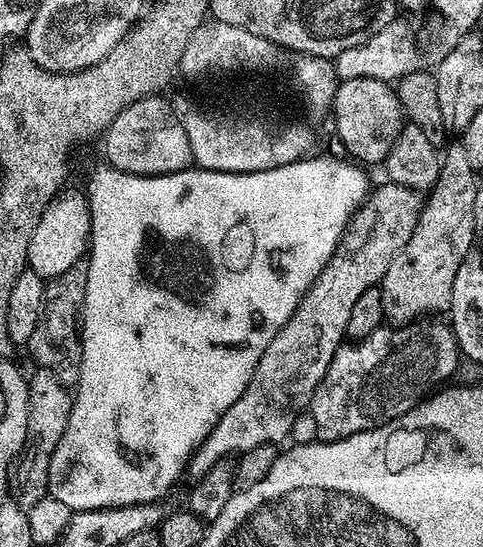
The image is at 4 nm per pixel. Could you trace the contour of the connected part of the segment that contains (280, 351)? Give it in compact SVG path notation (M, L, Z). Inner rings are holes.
M390 180L384 181L384 186L379 186L368 195L367 201L356 211L351 224L348 226L346 233L343 234L342 241L339 242L338 249L335 250L334 257L331 258L329 264L323 269L318 276L317 281L311 286L309 292L301 300L301 304L297 304L297 308L293 312L293 316L289 316L289 320L285 324L285 328L281 328L281 332L277 332L277 336L273 336L273 341L270 342L269 348L265 348L265 352L261 355L261 360L257 364L257 368L253 372L253 376L249 380L249 384L245 388L243 397L237 400L237 404L233 404L233 408L229 408L229 412L225 412L225 416L221 416L221 420L217 420L217 424L213 428L213 432L209 432L209 436L203 441L199 447L195 449L189 463L189 474L192 474L192 479L198 480L206 476L207 473L215 466L220 465L224 460L232 454L238 456L249 452L253 448L261 448L262 446L275 446L283 442L291 434L291 429L295 426L295 421L299 418L299 413L306 411L311 405L313 396L317 392L317 388L321 384L321 380L325 376L325 372L329 368L329 364L333 360L333 356L337 352L337 348L343 345L347 338L347 325L349 324L349 315L353 312L353 304L357 304L358 298L363 295L365 288L370 286L379 286L383 281L385 272L389 268L389 264L393 264L393 256L397 256L397 252L401 252L401 248L405 248L405 244L409 244L409 236L413 236L413 228L417 228L417 220L421 216L425 205L425 198L422 193L413 188L403 187L399 183Z

